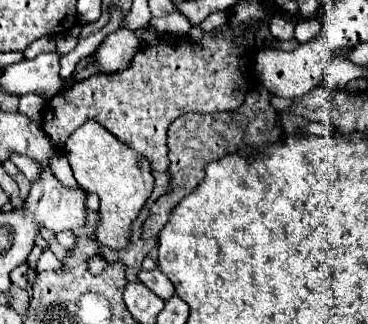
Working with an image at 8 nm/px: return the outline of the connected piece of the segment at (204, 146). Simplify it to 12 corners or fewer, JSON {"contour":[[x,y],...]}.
{"contour":[[269,91],[235,111],[187,113],[167,131],[169,187],[143,239],[157,239],[203,165],[283,137]]}

